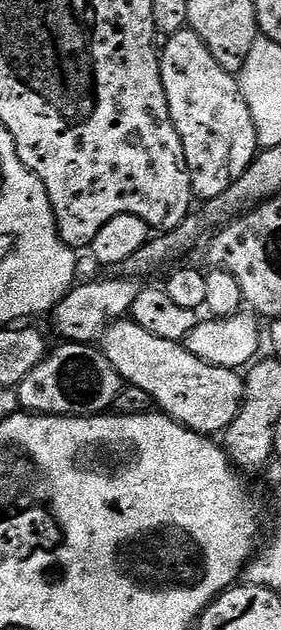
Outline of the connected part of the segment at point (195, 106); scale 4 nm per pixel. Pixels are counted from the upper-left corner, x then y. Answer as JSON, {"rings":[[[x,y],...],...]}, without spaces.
{"rings":[[[183,28],[165,42],[159,56],[163,91],[167,91],[167,107],[171,111],[175,131],[179,131],[183,155],[187,155],[193,196],[207,202],[223,195],[223,191],[235,184],[257,158],[259,146],[255,119],[251,119],[251,107],[247,107],[247,99],[243,99],[240,80],[223,67],[219,67],[219,63],[215,63],[215,55],[207,51],[203,39],[199,39],[199,35],[195,35],[192,29]]]}

